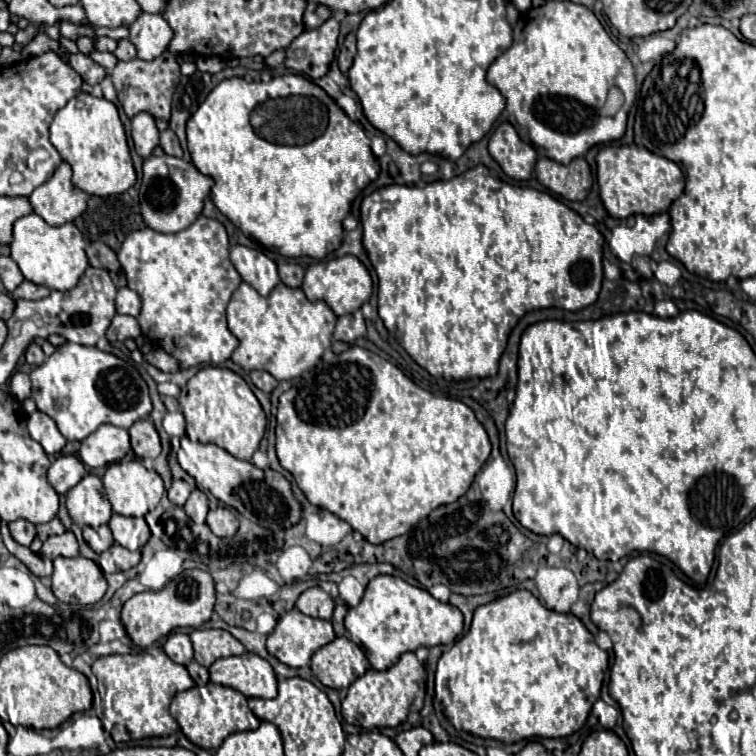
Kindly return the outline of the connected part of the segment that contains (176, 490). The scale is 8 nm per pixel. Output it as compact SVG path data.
M174 480L174 482L172 482L172 488L168 490L168 498L170 498L172 504L184 506L184 502L186 502L188 496L190 496L190 492L192 492L192 486L190 486L188 482L184 482L184 480Z

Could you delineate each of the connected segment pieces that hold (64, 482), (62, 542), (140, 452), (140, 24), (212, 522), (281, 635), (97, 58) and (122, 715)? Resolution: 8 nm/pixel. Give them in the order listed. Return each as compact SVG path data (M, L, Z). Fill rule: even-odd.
M60 456L48 470L48 482L58 494L66 494L86 474L84 464L76 456Z
M64 532L60 536L50 536L44 544L42 544L42 550L40 550L42 556L54 560L58 556L78 556L78 544L76 544L76 538L72 532Z
M138 420L130 430L132 452L138 460L156 458L160 454L160 438L150 420Z
M142 12L130 26L130 40L136 46L136 56L140 60L158 58L170 48L172 38L174 32L170 32L170 24L166 24L162 14Z
M214 508L208 512L208 518L206 518L206 524L210 526L210 530L216 534L216 536L234 536L238 532L238 520L236 516L226 510L226 508Z
M292 608L286 612L274 632L268 636L268 652L290 668L310 664L312 654L336 638L332 622L312 618Z
M92 52L90 58L92 58L94 62L98 62L102 68L106 68L106 72L112 72L114 66L116 66L116 62L118 62L116 56L114 56L114 54L108 54L108 52Z
M132 652L132 654L112 654L102 656L92 664L92 672L98 678L98 692L104 704L104 716L114 724L114 742L128 742L152 736L170 736L180 726L168 714L168 706L176 692L194 686L182 664L172 662L164 652Z

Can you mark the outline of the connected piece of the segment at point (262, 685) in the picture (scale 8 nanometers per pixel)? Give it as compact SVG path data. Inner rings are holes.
M246 652L242 656L218 658L208 670L211 682L230 686L242 692L246 698L276 696L276 674L258 654Z

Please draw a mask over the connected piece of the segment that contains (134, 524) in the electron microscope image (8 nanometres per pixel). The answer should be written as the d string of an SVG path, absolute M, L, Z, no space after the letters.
M112 514L108 526L112 530L114 542L128 550L138 550L150 538L150 530L144 518L126 518L120 514Z

